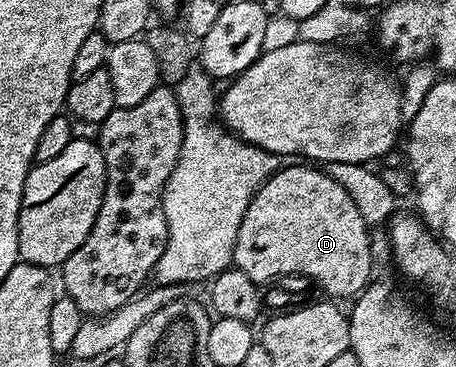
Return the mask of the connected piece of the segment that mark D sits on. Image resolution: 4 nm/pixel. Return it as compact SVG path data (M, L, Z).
M305 163L286 165L289 165L286 169L285 166L278 168L272 177L266 179L251 199L243 215L243 223L237 232L237 242L233 248L233 265L242 269L252 281L258 283L272 283L279 277L302 273L320 292L321 289L325 292L322 294L330 298L356 298L357 294L369 284L371 280L369 272L375 264L369 246L370 226L365 225L347 191L320 168L310 167Z

